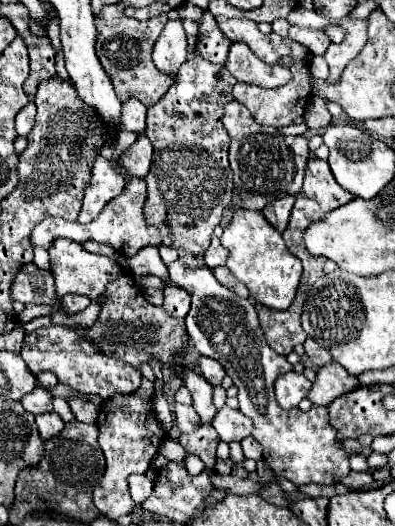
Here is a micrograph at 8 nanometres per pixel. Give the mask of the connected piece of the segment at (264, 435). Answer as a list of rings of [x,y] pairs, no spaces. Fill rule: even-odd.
[[[182,261],[168,265],[170,281],[186,289],[192,297],[192,307],[186,315],[186,329],[192,345],[200,355],[218,359],[238,387],[240,411],[254,421],[252,437],[264,447],[264,461],[278,477],[294,485],[332,485],[350,473],[348,457],[360,449],[352,439],[336,443],[336,429],[330,425],[328,409],[313,405],[308,413],[298,407],[289,411],[280,409],[272,393],[272,379],[280,375],[280,367],[292,367],[284,355],[278,355],[266,343],[258,313],[248,299],[238,297],[232,289],[220,285],[206,265],[192,267]]]

